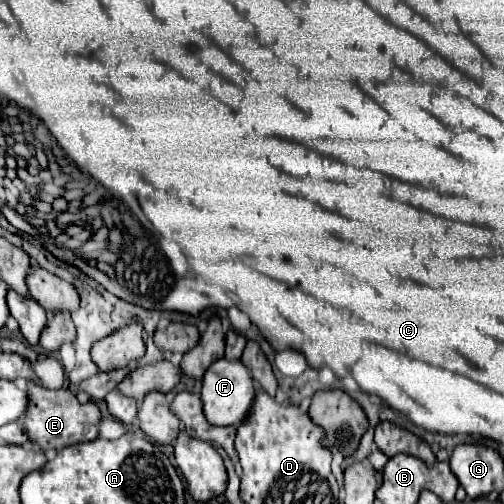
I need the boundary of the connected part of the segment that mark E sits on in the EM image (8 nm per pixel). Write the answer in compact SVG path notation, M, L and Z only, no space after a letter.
M28 382L28 396L30 396L30 404L28 404L22 424L24 424L30 440L36 442L38 446L42 446L44 450L48 450L48 448L60 450L60 448L66 448L72 444L80 444L80 442L98 438L102 412L94 402L80 404L70 390L66 390L66 388L48 390L36 382Z

